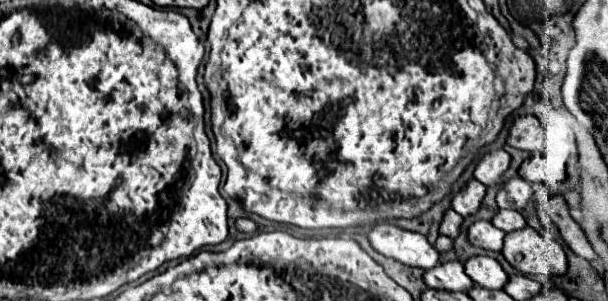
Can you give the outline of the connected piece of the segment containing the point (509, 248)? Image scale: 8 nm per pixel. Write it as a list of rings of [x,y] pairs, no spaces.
[[[531,227],[507,233],[503,255],[523,275],[563,275],[567,271],[567,255],[561,245]]]

